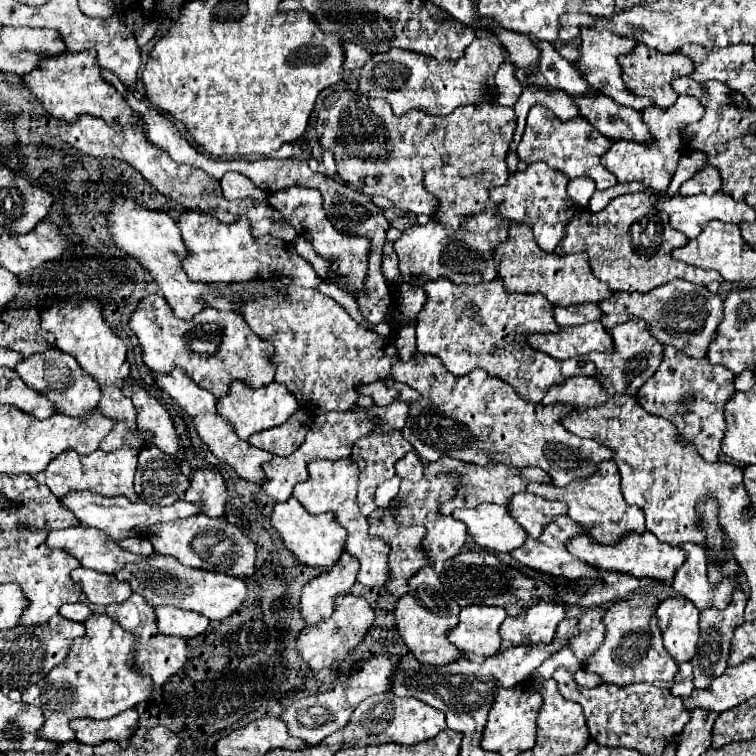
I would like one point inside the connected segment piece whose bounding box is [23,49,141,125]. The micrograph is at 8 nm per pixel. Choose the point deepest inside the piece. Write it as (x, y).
(68, 86)

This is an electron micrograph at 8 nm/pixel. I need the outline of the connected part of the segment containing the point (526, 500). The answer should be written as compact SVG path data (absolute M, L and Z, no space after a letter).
M517 493L509 499L507 509L511 517L521 523L521 527L533 535L539 537L543 527L553 521L557 515L567 513L567 505L561 501L547 501L543 497L531 495L531 493Z

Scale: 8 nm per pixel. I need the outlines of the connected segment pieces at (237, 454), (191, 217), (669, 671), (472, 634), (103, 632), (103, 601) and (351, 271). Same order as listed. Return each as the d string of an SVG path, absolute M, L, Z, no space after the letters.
M173 369L173 371L167 373L167 375L155 375L155 377L157 377L159 387L161 387L163 391L167 391L167 393L183 407L183 411L193 419L193 425L195 425L197 435L201 437L201 441L209 447L209 451L211 451L219 461L227 463L239 477L243 477L243 479L247 479L247 481L253 481L253 483L263 483L263 481L265 481L265 475L263 475L261 465L263 465L265 461L271 461L271 459L273 459L273 453L261 451L261 449L249 445L247 441L237 439L233 427L231 427L223 417L217 417L217 411L215 411L215 397L213 397L209 391L197 387L197 385L189 379L189 375L187 375L183 369Z
M181 211L177 223L187 247L187 257L181 261L181 269L195 283L245 283L257 279L277 279L285 285L293 283L301 287L317 287L321 283L311 263L297 255L293 243L287 245L271 235L253 237L247 217L237 217L233 223L221 223L209 213Z
M639 593L631 599L619 601L607 609L603 615L605 641L603 645L585 659L585 671L597 673L607 685L631 685L631 683L651 683L655 687L671 687L677 673L677 663L669 657L663 647L661 631L657 627L657 597L653 593Z
M469 605L459 613L459 625L447 633L447 639L471 657L491 657L499 651L499 627L507 617L501 607Z
M93 613L85 621L87 633L73 641L67 659L51 669L39 683L23 691L23 701L33 703L43 711L45 725L41 727L41 737L51 741L75 739L69 723L77 717L89 719L109 719L125 709L135 707L145 701L153 687L151 681L131 667L133 657L133 635L123 631L111 617Z
M77 567L71 577L87 595L87 599L95 605L107 607L111 603L123 603L131 597L129 583L119 583L113 575L103 575L85 567Z
M287 187L283 191L271 193L269 195L269 205L273 205L275 209L279 209L283 213L283 217L295 227L295 231L309 239L315 247L315 251L327 259L329 263L333 263L333 271L337 271L339 275L347 277L353 287L349 293L359 293L363 289L363 279L367 275L367 253L369 253L369 239L365 237L347 237L343 233L339 233L329 221L327 215L323 211L323 199L321 193L317 189L307 189L307 187Z

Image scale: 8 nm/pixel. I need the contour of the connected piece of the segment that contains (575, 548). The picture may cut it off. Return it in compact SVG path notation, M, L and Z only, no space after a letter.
M645 531L643 535L637 533L627 533L625 537L621 537L621 541L617 545L601 545L591 541L585 535L577 535L573 537L573 541L569 541L567 545L569 553L573 553L573 557L597 567L597 569L605 569L605 571L621 571L621 573L629 573L635 577L651 577L651 579L661 579L665 585L673 583L675 571L679 565L683 565L685 561L685 553L679 547L671 547L661 543L653 533Z

